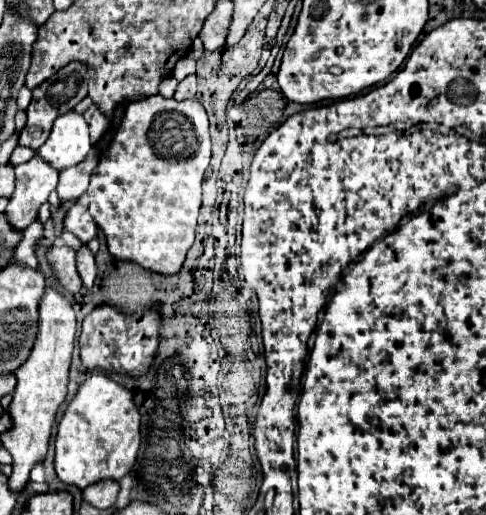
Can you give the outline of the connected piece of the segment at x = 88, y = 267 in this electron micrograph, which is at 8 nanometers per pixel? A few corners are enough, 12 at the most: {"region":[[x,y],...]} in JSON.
{"region":[[87,244],[77,250],[77,270],[91,292],[97,276],[95,256]]}

